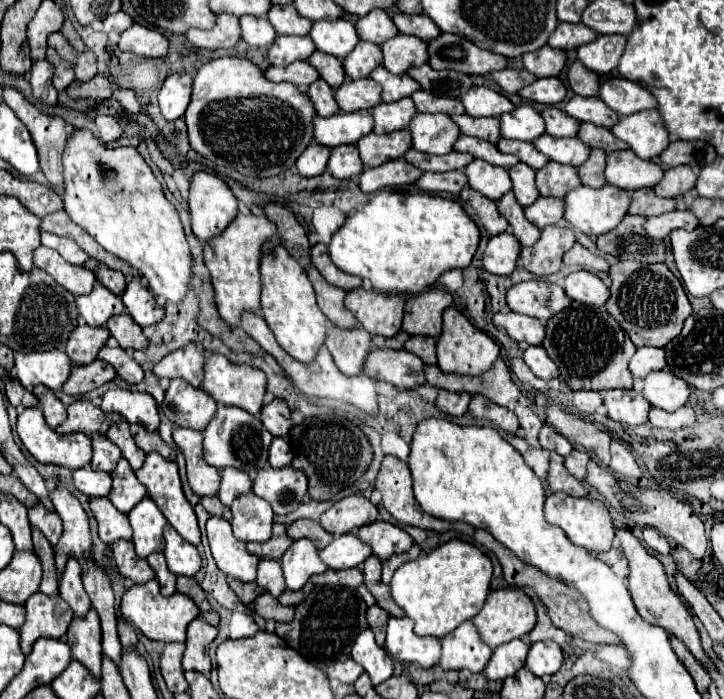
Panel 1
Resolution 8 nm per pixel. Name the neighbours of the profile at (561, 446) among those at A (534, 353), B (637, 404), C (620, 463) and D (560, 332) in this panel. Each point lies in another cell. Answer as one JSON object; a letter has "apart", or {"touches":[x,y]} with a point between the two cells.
{"A":"apart","B":"apart","C":"apart","D":"apart"}

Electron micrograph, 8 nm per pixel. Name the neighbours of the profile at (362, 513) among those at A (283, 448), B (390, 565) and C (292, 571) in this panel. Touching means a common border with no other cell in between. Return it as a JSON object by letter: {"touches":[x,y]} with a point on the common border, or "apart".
{"A":"apart","B":"apart","C":"apart"}

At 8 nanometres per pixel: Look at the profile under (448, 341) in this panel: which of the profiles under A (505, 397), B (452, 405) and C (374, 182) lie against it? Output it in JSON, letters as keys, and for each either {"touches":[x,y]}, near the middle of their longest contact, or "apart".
{"A":{"touches":[467,374]},"B":"apart","C":"apart"}

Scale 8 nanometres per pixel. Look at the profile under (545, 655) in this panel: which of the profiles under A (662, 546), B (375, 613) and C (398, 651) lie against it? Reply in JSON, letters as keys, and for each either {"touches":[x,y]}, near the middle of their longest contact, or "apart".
{"A":"apart","B":"apart","C":"apart"}

